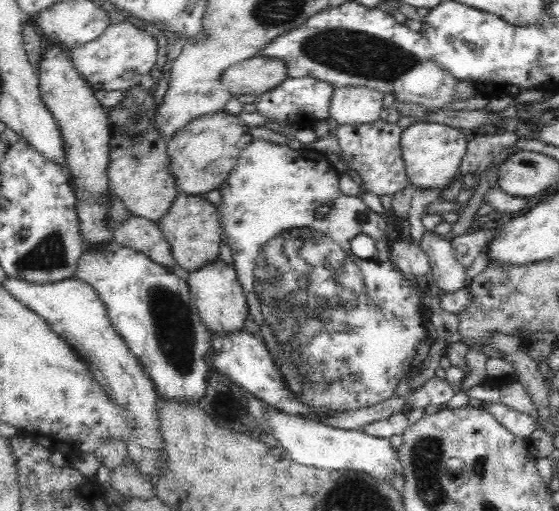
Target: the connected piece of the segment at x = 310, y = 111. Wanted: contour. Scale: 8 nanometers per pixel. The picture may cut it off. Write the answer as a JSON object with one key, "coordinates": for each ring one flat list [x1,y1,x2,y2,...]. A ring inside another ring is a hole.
{"coordinates":[[286,78,280,85,270,91,256,96,256,111,263,115,266,121,278,123,302,123,304,120,317,121,328,118,328,107,333,94,333,89,328,82,314,78]]}

